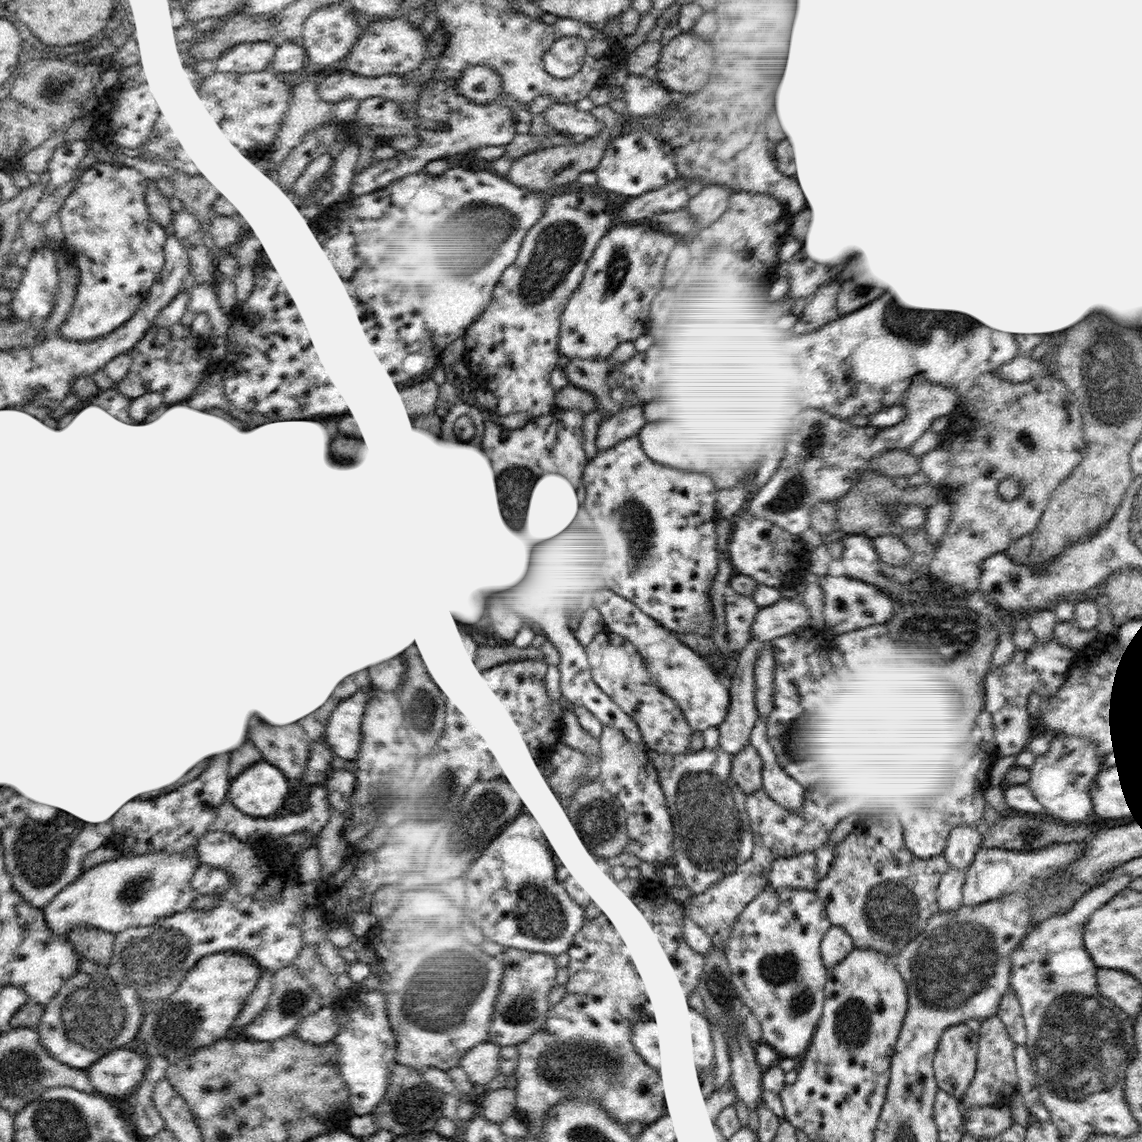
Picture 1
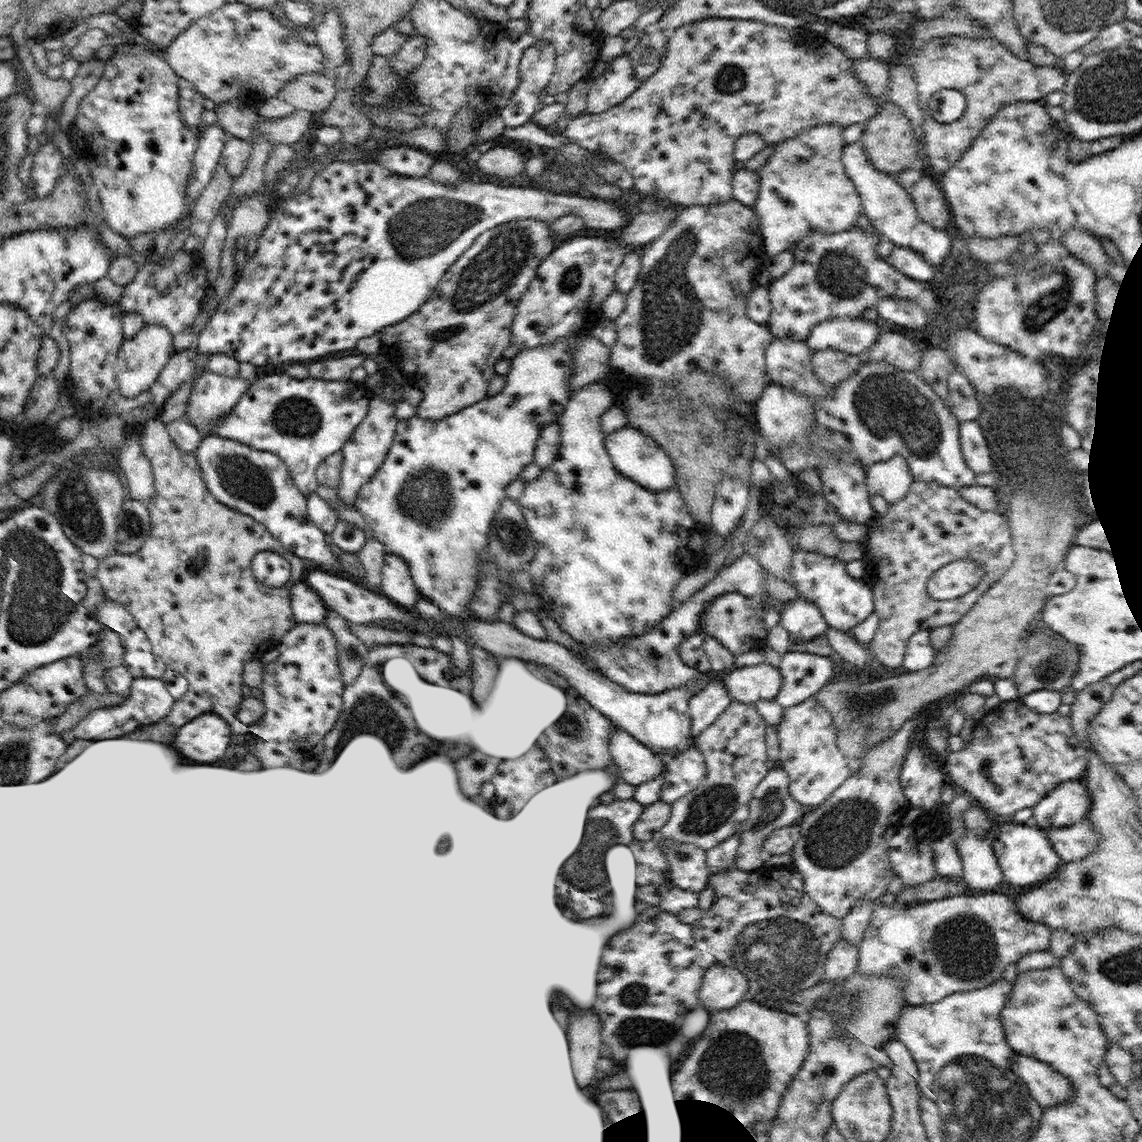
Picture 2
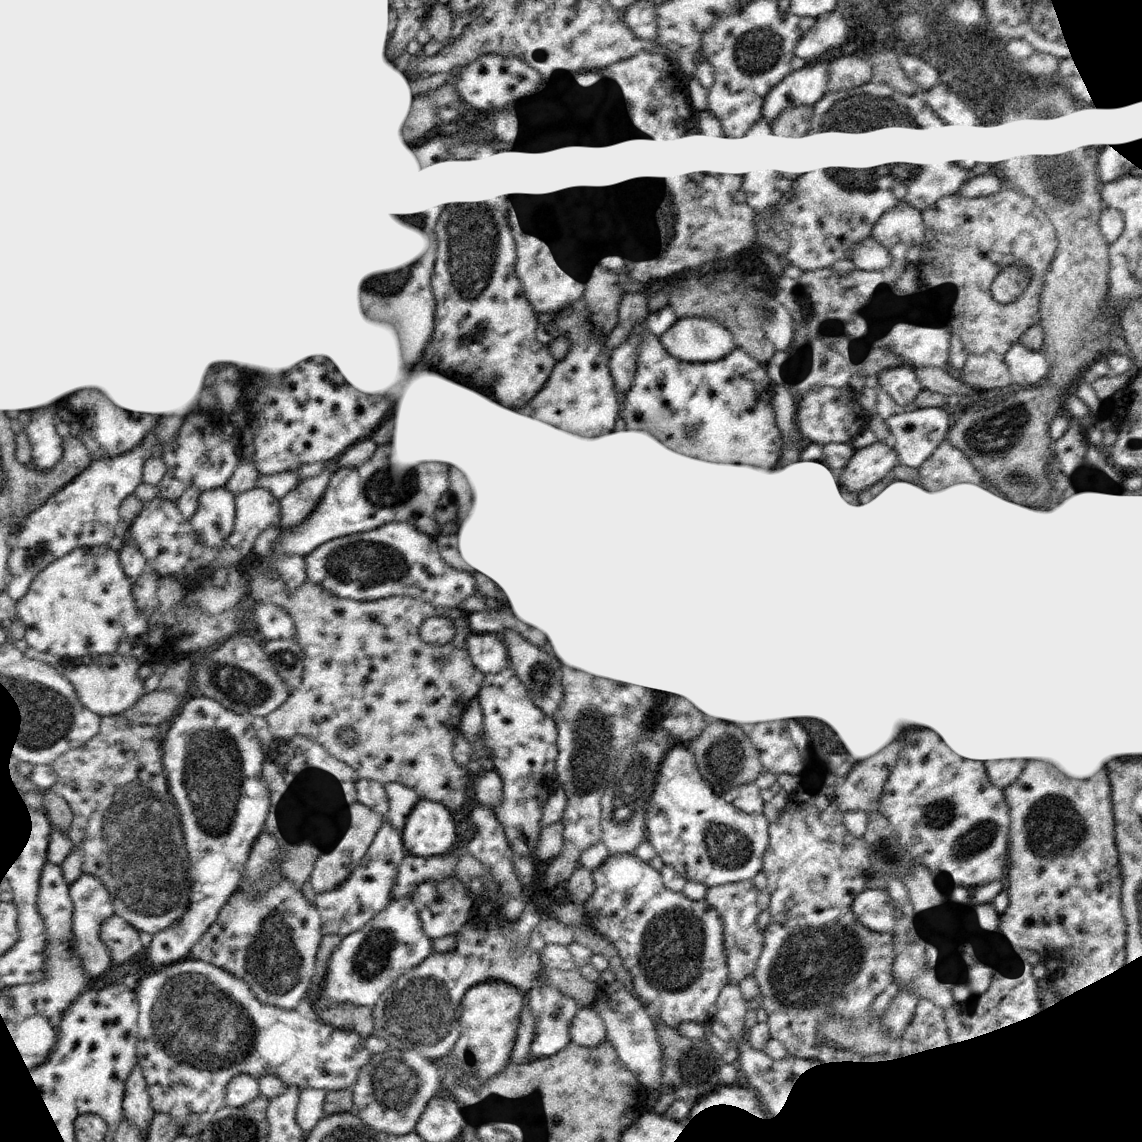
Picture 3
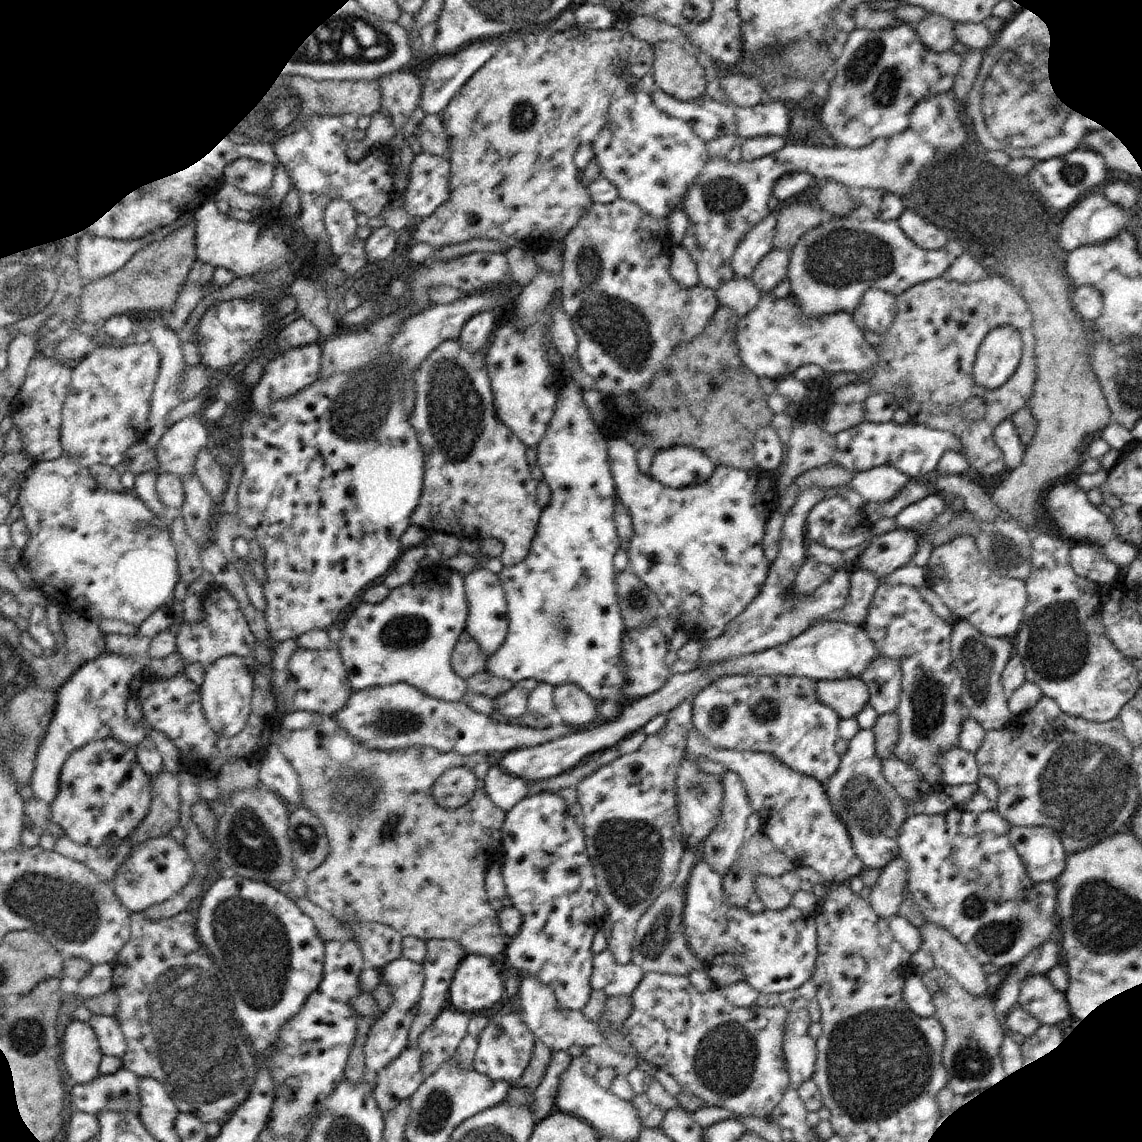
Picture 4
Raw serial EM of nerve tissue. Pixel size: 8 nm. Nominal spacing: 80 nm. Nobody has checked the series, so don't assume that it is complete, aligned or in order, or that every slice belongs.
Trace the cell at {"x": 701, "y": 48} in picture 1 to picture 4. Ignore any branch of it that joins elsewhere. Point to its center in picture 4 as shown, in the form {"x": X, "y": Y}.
{"x": 434, "y": 137}

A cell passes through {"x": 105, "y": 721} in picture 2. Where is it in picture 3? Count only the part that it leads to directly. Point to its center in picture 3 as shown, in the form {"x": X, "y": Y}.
{"x": 358, "y": 824}

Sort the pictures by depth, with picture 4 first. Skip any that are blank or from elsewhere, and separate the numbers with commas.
4, 2, 3, 1

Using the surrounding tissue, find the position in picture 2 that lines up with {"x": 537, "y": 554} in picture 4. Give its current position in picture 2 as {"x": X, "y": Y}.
{"x": 445, "y": 430}

